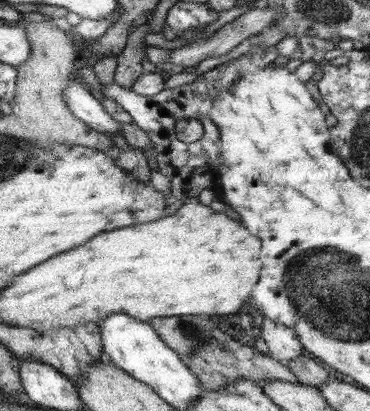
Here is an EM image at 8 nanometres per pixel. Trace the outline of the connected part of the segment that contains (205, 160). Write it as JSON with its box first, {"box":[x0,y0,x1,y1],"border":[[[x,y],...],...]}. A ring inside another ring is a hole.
{"box":[102,45,278,200],"border":[[[277,45],[265,50],[253,48],[248,54],[229,60],[227,63],[220,64],[198,75],[190,83],[172,89],[164,89],[149,97],[139,95],[131,88],[127,89],[115,81],[105,84],[102,92],[105,98],[113,98],[113,101],[121,105],[121,108],[129,113],[139,129],[142,129],[150,137],[157,152],[155,159],[157,159],[160,173],[169,178],[174,199],[187,200],[198,197],[199,193],[205,191],[207,187],[213,187],[214,197],[219,198],[222,191],[219,189],[219,175],[215,168],[222,162],[222,143],[218,136],[219,128],[213,120],[209,119],[207,112],[217,102],[220,91],[224,91],[228,85],[233,85],[246,73],[267,67],[278,56],[278,53]],[[179,119],[198,119],[201,121],[204,129],[201,139],[192,143],[185,143],[176,138],[174,127]]]}

